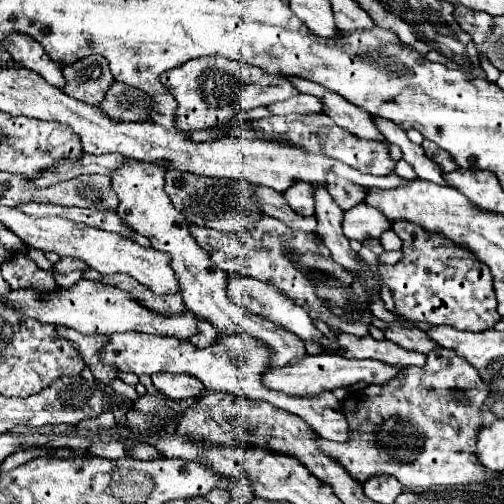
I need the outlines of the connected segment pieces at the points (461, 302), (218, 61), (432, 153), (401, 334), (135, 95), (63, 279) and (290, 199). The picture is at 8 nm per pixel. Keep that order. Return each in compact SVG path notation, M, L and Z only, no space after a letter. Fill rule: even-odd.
M406 220L394 222L392 230L402 238L404 258L392 266L380 264L380 272L384 272L384 284L392 290L398 316L410 322L428 322L434 326L448 324L456 330L468 332L484 332L494 328L500 316L496 312L496 296L488 266L484 266L466 248L460 248L436 234L428 236L420 226ZM394 272L400 272L398 280L394 280Z
M200 56L188 60L186 64L162 74L162 82L170 88L170 94L178 102L176 120L178 128L184 132L204 130L208 126L214 128L238 116L242 110L288 100L298 94L298 90L294 90L294 86L290 86L286 78L266 74L266 70L262 68L222 56Z
M424 140L422 142L422 148L426 152L426 156L444 172L452 172L452 170L458 170L454 166L454 158L450 158L450 154L446 154L446 150L442 150L440 146L434 146L434 142L430 140Z
M388 324L388 330L384 334L394 344L406 346L406 350L422 350L422 354L430 354L434 348L438 348L438 344L432 338L426 338L426 332L416 326L404 328L400 324Z
M114 80L106 98L98 104L98 110L112 122L146 122L150 120L150 102L146 102L146 98L150 96L144 90Z
M76 270L76 272L70 272L70 274L56 274L54 278L56 278L58 286L70 286L72 288L82 278L82 272Z
M294 182L294 186L290 186L290 190L284 190L284 198L294 212L298 212L302 216L314 214L312 186L306 186L306 182Z

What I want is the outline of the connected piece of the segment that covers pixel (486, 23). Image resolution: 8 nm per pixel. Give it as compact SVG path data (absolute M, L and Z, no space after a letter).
M456 6L454 18L474 38L474 44L486 42L486 34L490 34L490 30L494 28L490 14L472 12L472 10L466 10L464 6Z

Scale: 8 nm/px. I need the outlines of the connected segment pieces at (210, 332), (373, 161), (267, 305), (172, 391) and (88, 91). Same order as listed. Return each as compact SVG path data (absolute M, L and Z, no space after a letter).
M200 320L200 330L196 336L192 336L189 341L198 348L210 346L216 339L218 332L214 332L214 326L210 322Z
M334 126L332 134L318 136L318 152L330 154L330 158L338 158L340 162L376 176L394 174L396 162L388 152L388 146L382 142L366 142L364 138L354 138L348 130Z
M230 274L228 276L228 296L244 306L246 310L262 316L262 318L270 318L272 322L284 326L286 330L294 332L296 336L300 336L304 342L308 340L316 340L320 342L322 346L336 346L334 340L328 340L326 336L322 336L322 332L312 324L312 318L306 314L306 310L302 310L302 306L298 306L294 300L290 300L282 290L278 290L276 286L272 286L270 282L262 282L262 280L254 280L250 276L240 276L240 274Z
M152 374L154 386L168 398L194 398L198 396L204 386L198 378L190 378L188 374Z
M88 56L64 66L64 78L64 92L92 106L96 106L104 98L104 92L114 80L108 62L102 56Z

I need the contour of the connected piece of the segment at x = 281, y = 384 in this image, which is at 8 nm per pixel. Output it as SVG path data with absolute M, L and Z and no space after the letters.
M318 354L318 356L304 356L302 360L292 362L286 368L280 370L270 370L262 374L264 386L270 386L278 392L284 394L294 394L294 396L314 396L322 394L322 390L336 390L336 388L348 388L358 382L364 384L386 384L390 378L396 378L402 372L398 366L386 366L384 362L378 360L350 360L340 354Z

